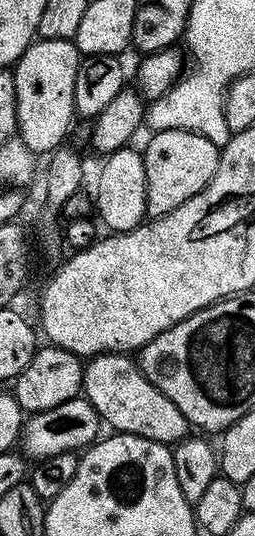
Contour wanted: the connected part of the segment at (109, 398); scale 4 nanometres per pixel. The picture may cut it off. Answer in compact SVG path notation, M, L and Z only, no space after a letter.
M107 353L93 356L82 373L84 397L94 407L99 420L123 435L139 435L148 441L173 445L191 434L192 428L184 413L148 377L129 354Z

